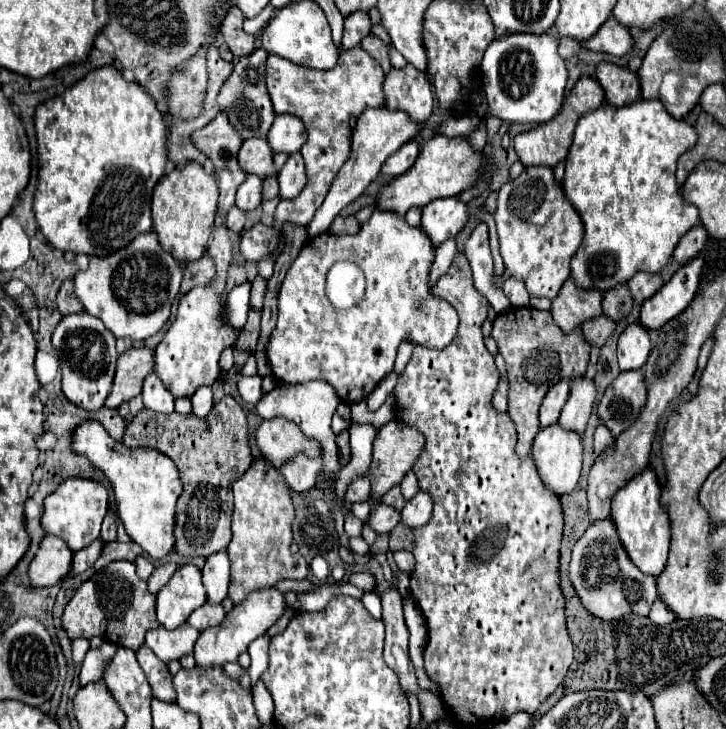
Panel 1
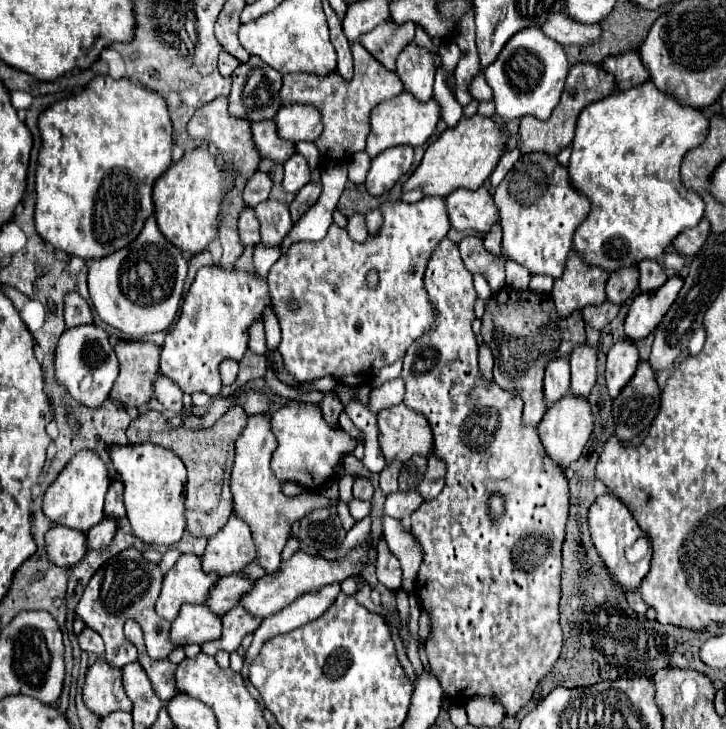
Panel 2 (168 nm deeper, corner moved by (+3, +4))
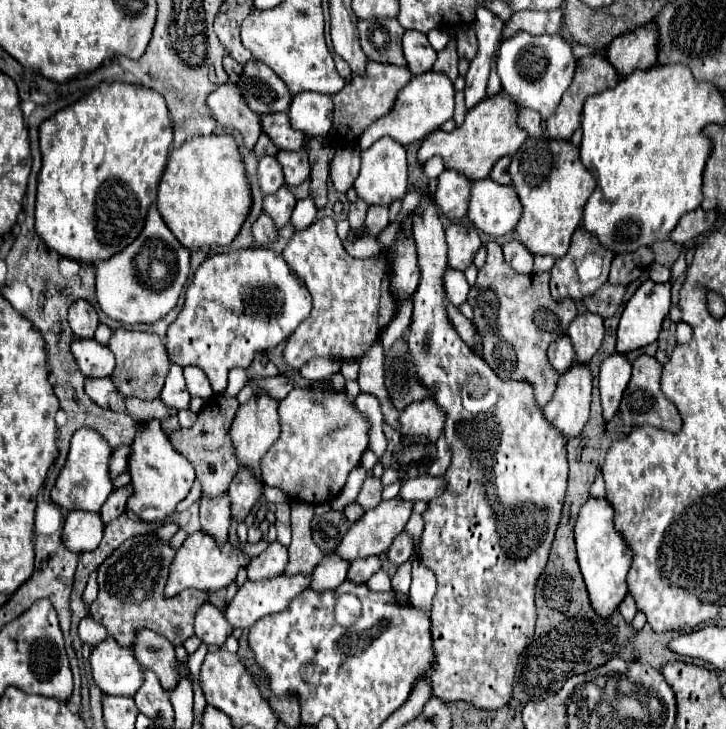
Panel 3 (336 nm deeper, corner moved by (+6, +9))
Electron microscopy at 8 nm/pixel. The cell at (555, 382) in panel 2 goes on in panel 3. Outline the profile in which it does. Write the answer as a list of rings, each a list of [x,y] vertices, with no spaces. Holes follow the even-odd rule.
[[[567,335],[549,345],[549,361],[557,369],[557,373],[565,373],[565,369],[573,365],[573,343]]]

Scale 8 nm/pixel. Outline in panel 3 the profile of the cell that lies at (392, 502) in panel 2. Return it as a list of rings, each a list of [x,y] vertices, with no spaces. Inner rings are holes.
[[[425,473],[423,477],[415,477],[415,479],[407,479],[401,487],[399,497],[407,499],[407,501],[417,501],[417,499],[425,499],[431,501],[433,497],[437,497],[437,493],[441,493],[441,489],[445,489],[445,477],[433,477],[429,473]]]

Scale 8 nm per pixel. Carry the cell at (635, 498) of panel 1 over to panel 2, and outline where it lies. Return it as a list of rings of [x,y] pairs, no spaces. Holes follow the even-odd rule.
[[[606,492],[602,496],[596,498],[596,502],[592,504],[590,512],[588,512],[588,524],[590,524],[590,534],[592,534],[592,542],[600,554],[600,558],[604,560],[610,576],[614,578],[616,584],[620,584],[624,590],[636,590],[640,586],[640,582],[644,580],[644,576],[650,570],[652,564],[652,552],[646,554],[646,558],[642,558],[640,562],[630,564],[624,558],[624,550],[628,546],[632,546],[636,542],[638,536],[644,536],[644,532],[640,530],[640,526],[636,524],[636,520],[632,518],[632,512],[622,504],[620,498],[616,498],[616,494]]]

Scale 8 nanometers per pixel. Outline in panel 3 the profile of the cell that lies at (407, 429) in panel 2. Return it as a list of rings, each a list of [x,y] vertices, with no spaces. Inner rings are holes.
[[[433,399],[411,403],[401,413],[401,429],[403,433],[419,433],[427,435],[431,441],[437,441],[445,427],[445,413],[437,409]]]

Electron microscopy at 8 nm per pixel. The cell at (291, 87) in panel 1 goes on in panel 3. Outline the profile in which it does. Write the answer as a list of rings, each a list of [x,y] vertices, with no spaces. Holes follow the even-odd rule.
[[[375,61],[367,63],[367,75],[365,77],[357,77],[353,75],[345,87],[333,95],[333,103],[335,103],[335,125],[333,129],[343,129],[347,127],[347,145],[357,143],[359,135],[363,133],[363,129],[367,129],[373,121],[377,121],[377,117],[383,117],[385,113],[389,113],[389,109],[393,107],[393,101],[399,93],[399,89],[403,89],[409,79],[413,75],[409,73],[407,67],[397,67],[397,65],[381,65]]]

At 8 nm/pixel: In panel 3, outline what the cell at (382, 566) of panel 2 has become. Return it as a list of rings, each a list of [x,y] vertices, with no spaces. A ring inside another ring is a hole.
[[[403,531],[403,533],[393,541],[393,545],[391,545],[391,549],[389,549],[389,561],[391,561],[395,567],[399,567],[401,563],[405,563],[405,561],[411,559],[413,551],[415,551],[415,541],[411,539],[409,533]]]

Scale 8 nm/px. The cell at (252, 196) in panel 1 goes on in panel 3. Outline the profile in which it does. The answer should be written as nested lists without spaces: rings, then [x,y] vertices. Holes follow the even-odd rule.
[[[265,155],[259,159],[259,171],[257,171],[261,189],[265,195],[275,193],[283,185],[283,169],[273,155]]]

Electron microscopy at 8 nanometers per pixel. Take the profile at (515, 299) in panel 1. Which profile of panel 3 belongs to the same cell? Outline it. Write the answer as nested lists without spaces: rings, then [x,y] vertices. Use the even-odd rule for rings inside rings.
[[[511,239],[503,245],[503,255],[505,261],[517,271],[517,273],[531,273],[533,271],[533,255],[529,255],[529,251],[525,249],[525,245],[521,245],[521,241]]]

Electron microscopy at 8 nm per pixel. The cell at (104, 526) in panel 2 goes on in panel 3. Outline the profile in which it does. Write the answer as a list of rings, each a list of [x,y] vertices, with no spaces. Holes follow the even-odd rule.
[[[131,483],[125,485],[125,487],[121,487],[121,489],[115,489],[107,497],[107,501],[101,507],[101,519],[103,519],[103,523],[111,523],[113,519],[117,519],[125,511],[129,495],[131,495]]]

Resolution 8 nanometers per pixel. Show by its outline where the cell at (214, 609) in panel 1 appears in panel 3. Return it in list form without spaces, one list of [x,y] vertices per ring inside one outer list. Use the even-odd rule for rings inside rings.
[[[273,541],[259,557],[255,557],[249,563],[249,579],[261,581],[261,579],[279,577],[285,571],[287,563],[289,563],[287,547],[283,547],[279,541]]]

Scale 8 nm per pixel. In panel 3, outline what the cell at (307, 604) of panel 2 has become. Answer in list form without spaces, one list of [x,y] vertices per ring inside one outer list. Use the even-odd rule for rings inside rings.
[[[327,555],[313,571],[311,579],[311,589],[313,591],[325,591],[325,589],[335,589],[347,579],[351,563],[339,555]]]

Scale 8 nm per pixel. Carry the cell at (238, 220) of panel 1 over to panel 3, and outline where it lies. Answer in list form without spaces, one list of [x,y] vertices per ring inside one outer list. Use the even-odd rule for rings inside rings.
[[[263,213],[263,215],[255,221],[255,225],[253,225],[253,237],[255,237],[255,245],[259,245],[259,247],[277,241],[279,229],[273,225],[273,219],[271,219],[267,213]]]

